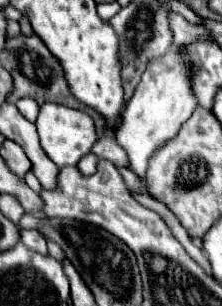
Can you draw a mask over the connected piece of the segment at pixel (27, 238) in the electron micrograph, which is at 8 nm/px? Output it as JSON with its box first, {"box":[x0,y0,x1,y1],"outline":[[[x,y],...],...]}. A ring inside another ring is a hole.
{"box":[21,229,49,255],"outline":[[[21,229],[21,243],[25,247],[29,247],[31,251],[37,251],[41,255],[49,255],[45,237],[41,237],[39,231],[35,231],[35,229]]]}

